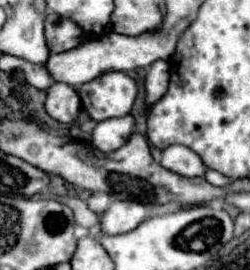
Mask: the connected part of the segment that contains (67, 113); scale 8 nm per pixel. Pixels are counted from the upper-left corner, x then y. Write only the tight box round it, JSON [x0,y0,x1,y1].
[46,83,82,123]

